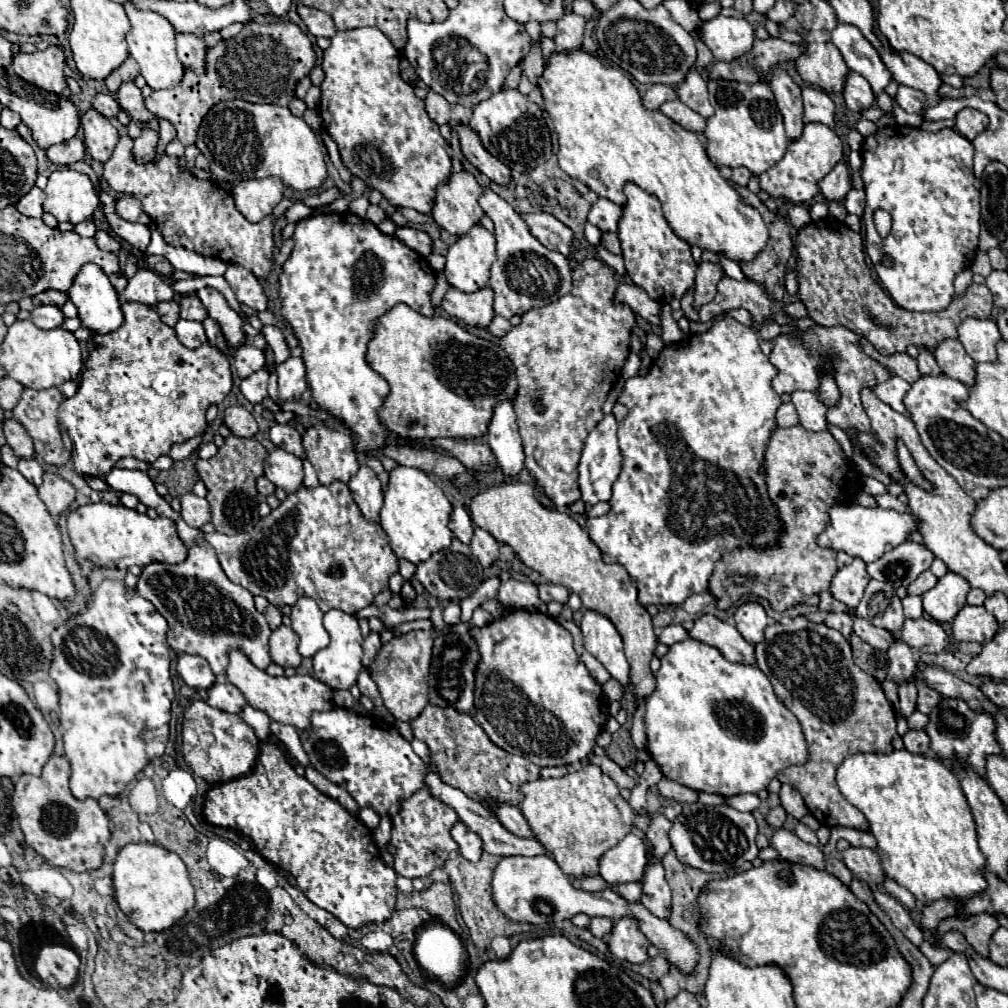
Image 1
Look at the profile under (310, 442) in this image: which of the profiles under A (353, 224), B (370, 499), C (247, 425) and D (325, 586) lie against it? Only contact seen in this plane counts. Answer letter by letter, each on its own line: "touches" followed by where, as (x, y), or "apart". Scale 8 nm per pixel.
A: touches (354, 446)
B: touches (355, 473)
C: apart
D: touches (334, 481)

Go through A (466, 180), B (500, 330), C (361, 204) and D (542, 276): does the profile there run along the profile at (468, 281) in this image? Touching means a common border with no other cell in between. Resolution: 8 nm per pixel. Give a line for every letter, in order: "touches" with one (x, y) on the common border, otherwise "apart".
A: touches (469, 229)
B: apart
C: apart
D: touches (494, 260)

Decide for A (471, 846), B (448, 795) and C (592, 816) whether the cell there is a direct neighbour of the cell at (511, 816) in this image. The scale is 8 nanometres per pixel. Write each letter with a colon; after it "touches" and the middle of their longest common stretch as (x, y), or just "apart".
A: apart
B: touches (508, 829)
C: touches (526, 821)

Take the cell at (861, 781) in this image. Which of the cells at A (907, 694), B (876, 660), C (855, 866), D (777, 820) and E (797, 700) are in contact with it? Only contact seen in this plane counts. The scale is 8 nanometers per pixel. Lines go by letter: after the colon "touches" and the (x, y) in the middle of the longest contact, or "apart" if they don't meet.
A: apart
B: apart
C: touches (880, 862)
D: apart
E: touches (842, 793)

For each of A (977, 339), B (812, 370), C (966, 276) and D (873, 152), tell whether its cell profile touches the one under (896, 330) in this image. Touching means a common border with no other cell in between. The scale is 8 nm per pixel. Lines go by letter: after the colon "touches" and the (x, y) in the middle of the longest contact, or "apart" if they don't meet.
A: touches (977, 318)
B: touches (840, 325)
C: touches (966, 291)
D: touches (881, 284)

